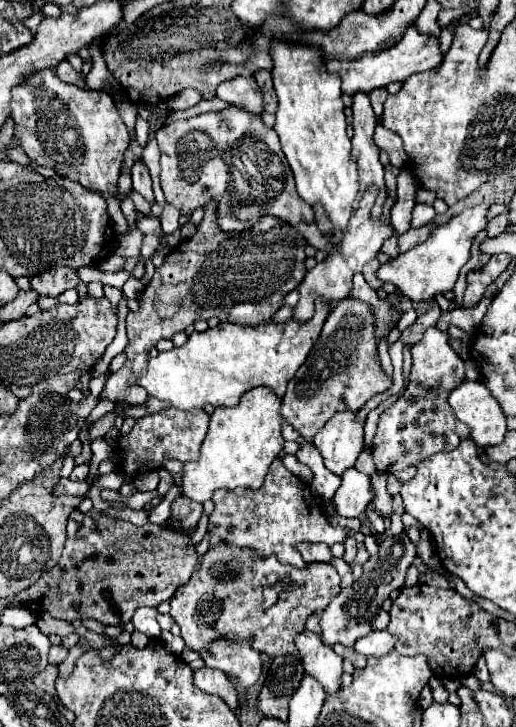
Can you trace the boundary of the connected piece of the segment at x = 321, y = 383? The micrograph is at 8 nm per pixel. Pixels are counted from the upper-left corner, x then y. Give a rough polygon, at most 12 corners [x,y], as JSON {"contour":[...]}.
{"contour":[[370,307],[328,313],[282,415],[312,441],[390,389]]}

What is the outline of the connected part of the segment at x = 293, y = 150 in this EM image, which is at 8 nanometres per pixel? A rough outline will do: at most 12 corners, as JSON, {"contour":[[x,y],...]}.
{"contour":[[274,43],[274,131],[334,229],[358,173],[340,77],[314,47]]}

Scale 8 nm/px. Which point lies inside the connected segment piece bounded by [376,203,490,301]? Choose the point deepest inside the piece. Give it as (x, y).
(432, 267)

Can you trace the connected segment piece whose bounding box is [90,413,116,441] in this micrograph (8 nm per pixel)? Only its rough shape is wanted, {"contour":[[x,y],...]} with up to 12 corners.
{"contour":[[106,413],[90,427],[90,441],[112,429],[116,413]]}

